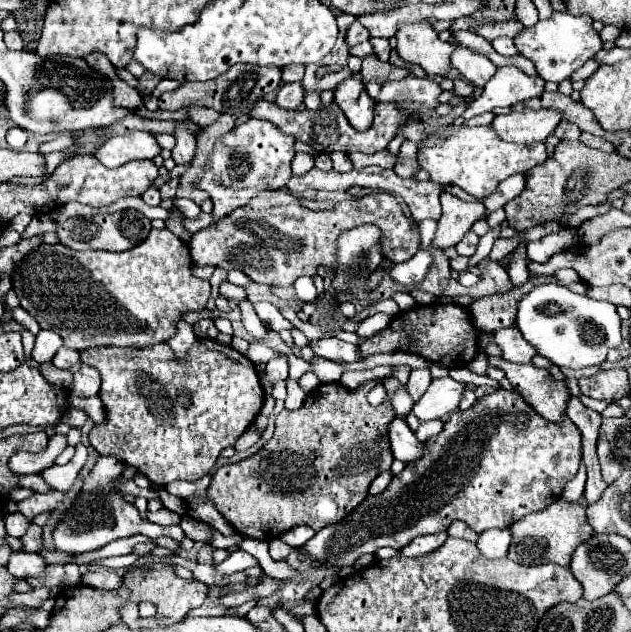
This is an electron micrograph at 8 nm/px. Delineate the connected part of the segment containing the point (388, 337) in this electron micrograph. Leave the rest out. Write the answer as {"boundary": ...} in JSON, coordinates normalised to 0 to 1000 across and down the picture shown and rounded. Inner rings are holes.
{"boundary":[[[697,479],[659,483],[659,489],[628,498],[618,517],[609,521],[602,530],[593,530],[590,536],[577,540],[571,546],[571,555],[580,555],[580,562],[640,555],[669,562],[672,568],[697,574],[713,584],[739,581],[742,571],[758,559],[758,524],[748,514],[742,492],[729,483],[707,483],[707,486],[700,486]]]}

